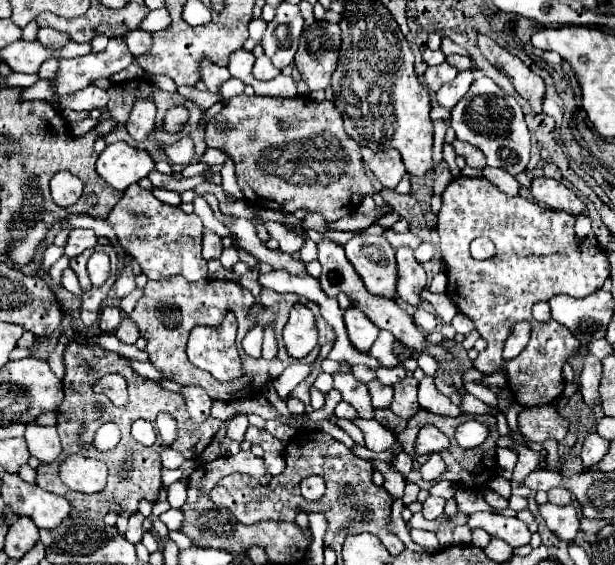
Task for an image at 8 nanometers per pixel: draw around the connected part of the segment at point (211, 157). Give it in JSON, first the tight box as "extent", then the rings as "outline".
{"extent":[201,148,225,166],"outline":[[[207,148],[207,152],[205,152],[205,156],[201,158],[203,162],[207,162],[209,166],[211,164],[223,164],[225,162],[225,152],[223,150],[217,150],[217,148]]]}

